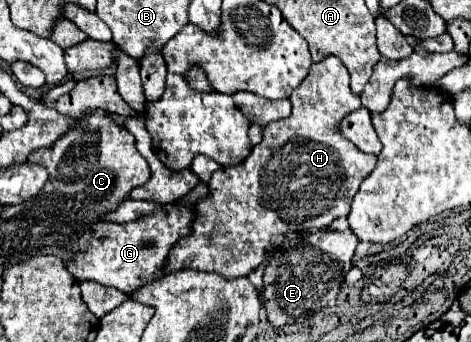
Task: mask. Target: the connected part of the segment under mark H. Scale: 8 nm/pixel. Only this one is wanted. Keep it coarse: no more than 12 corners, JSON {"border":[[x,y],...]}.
{"border":[[337,56],[291,114],[209,180],[165,274],[227,280],[273,234],[349,214],[377,156],[335,128],[361,108]]}

